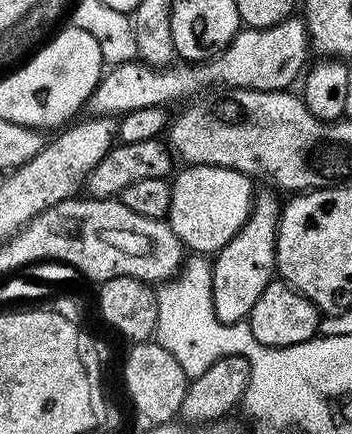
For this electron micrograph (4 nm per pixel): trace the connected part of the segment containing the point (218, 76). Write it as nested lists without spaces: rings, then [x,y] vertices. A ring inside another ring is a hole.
[[[297,17],[286,19],[283,23],[277,23],[275,27],[246,27],[239,30],[238,36],[217,55],[200,63],[178,61],[168,67],[155,69],[146,66],[141,61],[122,61],[105,72],[98,81],[98,88],[90,94],[88,107],[95,116],[116,117],[127,111],[144,109],[145,107],[161,107],[171,105],[177,99],[195,96],[201,87],[210,87],[214,82],[223,83],[226,89],[245,89],[248,91],[285,91],[293,88],[294,82],[299,82],[303,74],[302,58],[308,51],[308,32],[303,20]]]

